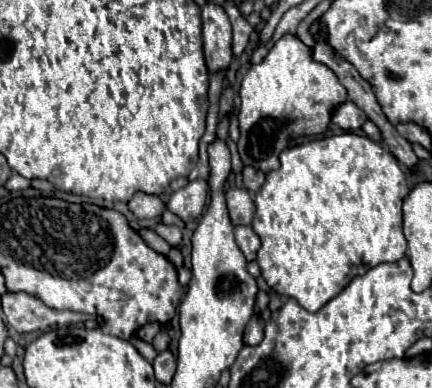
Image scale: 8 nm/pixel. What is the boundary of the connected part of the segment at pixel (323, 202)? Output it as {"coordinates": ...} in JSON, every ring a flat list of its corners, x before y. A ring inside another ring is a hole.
{"coordinates":[[343,133,285,149,279,159,281,167,267,173,255,197,257,209,251,223,261,239,261,249,257,251,261,275,275,293,295,299,303,309,313,313,339,295,353,277,365,275,365,271,379,263,395,263,405,257,407,241,401,231,401,205,409,193,409,185,389,149,369,137]]}

